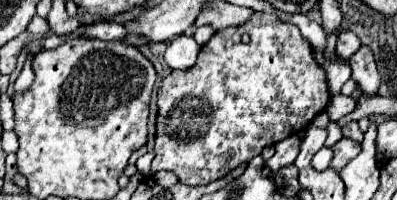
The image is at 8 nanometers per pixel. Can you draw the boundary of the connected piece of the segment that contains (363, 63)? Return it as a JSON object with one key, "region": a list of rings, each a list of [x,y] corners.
{"region":[[[360,46],[360,50],[350,58],[350,68],[352,68],[352,80],[362,88],[362,92],[374,96],[380,86],[380,74],[376,70],[376,62],[368,46]]]}

